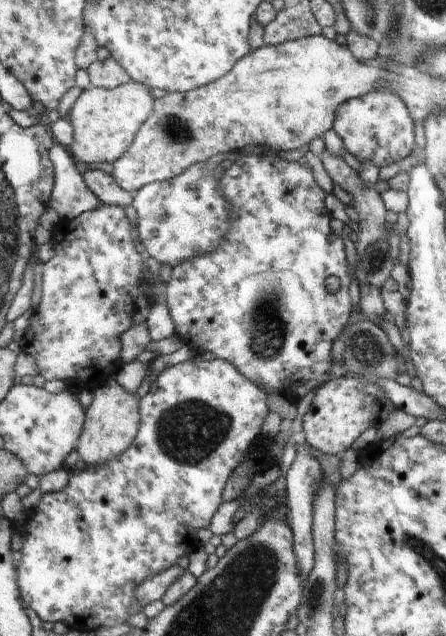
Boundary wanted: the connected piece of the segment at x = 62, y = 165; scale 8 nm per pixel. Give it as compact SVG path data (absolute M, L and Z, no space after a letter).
M55 143L49 149L49 158L53 163L54 183L47 207L52 207L60 218L68 219L98 208L101 201L85 184L82 167L67 149Z

